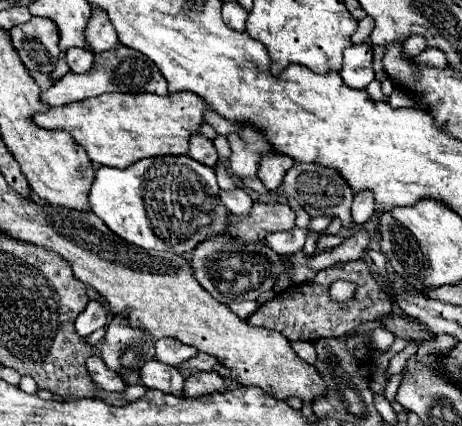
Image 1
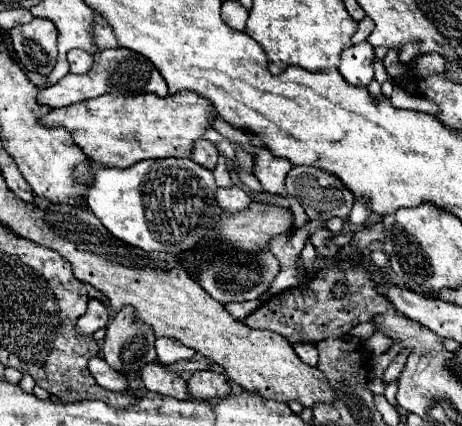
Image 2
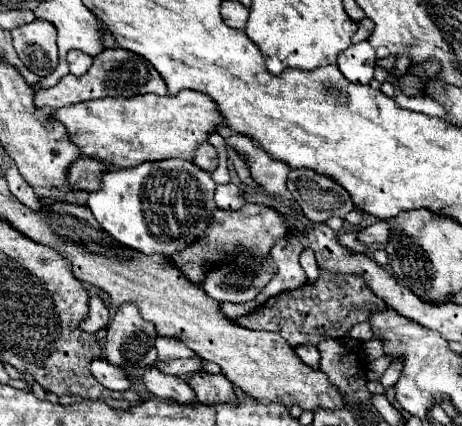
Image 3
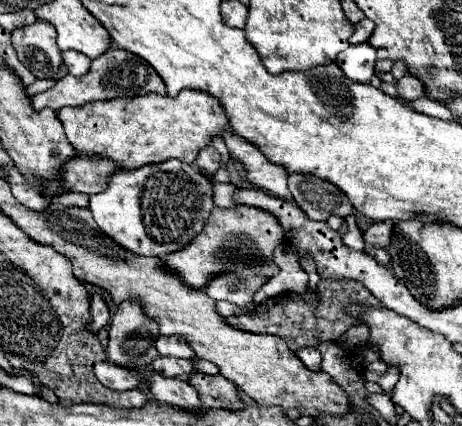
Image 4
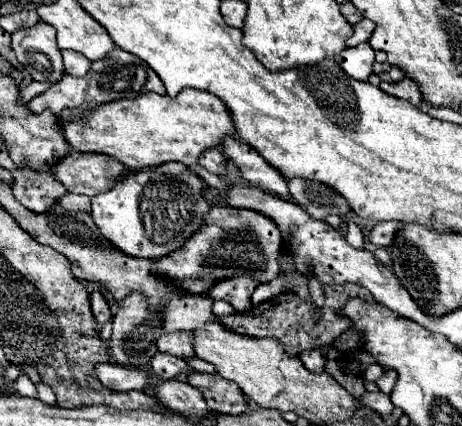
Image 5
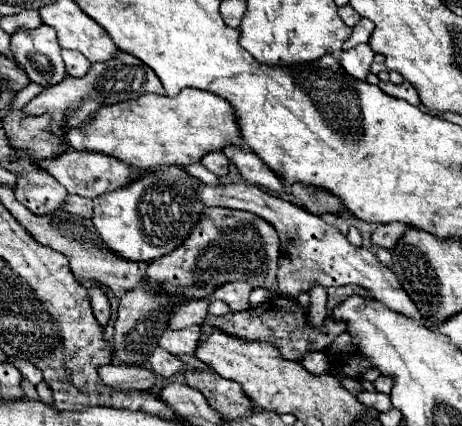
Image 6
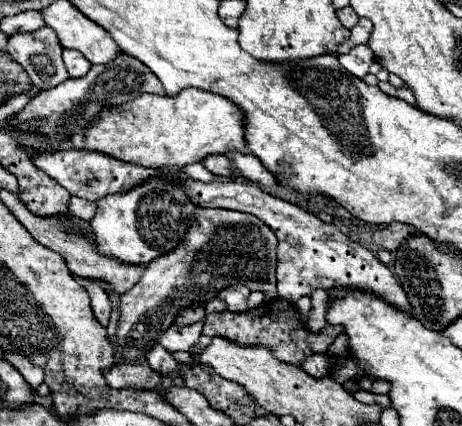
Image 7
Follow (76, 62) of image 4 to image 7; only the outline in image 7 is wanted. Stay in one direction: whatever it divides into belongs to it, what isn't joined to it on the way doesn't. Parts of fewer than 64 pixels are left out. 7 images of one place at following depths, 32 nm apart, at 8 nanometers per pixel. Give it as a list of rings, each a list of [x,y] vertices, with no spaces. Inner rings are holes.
[[[64,50],[64,64],[72,78],[86,76],[86,72],[92,66],[92,64],[88,64],[88,60],[84,60],[84,56],[80,56],[80,52],[72,52],[72,50]]]

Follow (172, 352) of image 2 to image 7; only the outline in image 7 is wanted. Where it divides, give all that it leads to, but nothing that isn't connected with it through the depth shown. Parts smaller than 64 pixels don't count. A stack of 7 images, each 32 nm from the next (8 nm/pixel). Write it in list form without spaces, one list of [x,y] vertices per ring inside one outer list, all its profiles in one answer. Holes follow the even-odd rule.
[[[204,322],[190,324],[184,328],[172,328],[170,326],[164,332],[164,336],[160,338],[160,346],[164,346],[168,352],[190,352],[200,338],[202,326],[204,326]]]

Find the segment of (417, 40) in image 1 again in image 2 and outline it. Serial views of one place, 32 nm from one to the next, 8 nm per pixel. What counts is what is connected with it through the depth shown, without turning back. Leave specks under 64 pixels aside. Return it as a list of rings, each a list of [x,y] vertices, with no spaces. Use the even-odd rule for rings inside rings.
[[[417,41],[404,45],[399,54],[400,62],[402,62],[402,64],[406,64],[406,66],[410,65],[410,61],[413,61],[417,55],[419,45],[420,44]]]

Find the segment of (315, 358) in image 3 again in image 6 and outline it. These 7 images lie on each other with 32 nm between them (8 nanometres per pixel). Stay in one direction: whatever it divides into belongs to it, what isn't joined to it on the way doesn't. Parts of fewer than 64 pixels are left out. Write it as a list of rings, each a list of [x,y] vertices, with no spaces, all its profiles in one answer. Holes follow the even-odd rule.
[[[308,352],[304,358],[302,358],[302,366],[312,372],[312,374],[324,374],[324,372],[330,372],[330,360],[328,360],[328,354],[326,352]]]

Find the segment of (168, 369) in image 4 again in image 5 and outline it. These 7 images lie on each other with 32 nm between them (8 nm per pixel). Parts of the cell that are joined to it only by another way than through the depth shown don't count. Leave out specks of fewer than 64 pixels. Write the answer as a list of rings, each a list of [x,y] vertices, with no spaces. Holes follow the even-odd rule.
[[[156,352],[150,366],[152,366],[152,372],[158,374],[160,378],[174,378],[176,374],[190,372],[190,366],[188,366],[186,360],[174,358],[174,356],[168,356],[168,354],[160,354],[160,352]]]

